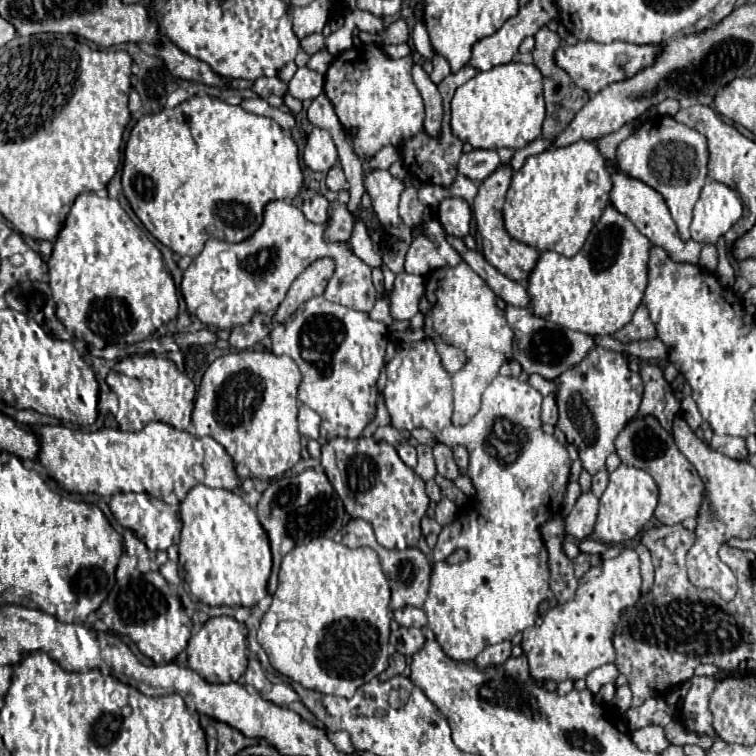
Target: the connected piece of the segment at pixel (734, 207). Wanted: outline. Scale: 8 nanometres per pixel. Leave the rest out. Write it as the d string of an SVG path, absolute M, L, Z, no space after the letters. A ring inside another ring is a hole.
M718 181L706 183L694 207L690 225L692 239L702 245L714 245L742 217L742 211L744 207L736 191Z

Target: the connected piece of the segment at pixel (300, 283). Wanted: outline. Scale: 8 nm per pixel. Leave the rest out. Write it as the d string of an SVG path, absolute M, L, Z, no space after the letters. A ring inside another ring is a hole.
M324 257L324 259L314 261L304 273L300 273L296 277L296 281L292 283L284 301L276 309L272 321L276 325L286 321L302 303L306 303L308 299L312 299L316 295L322 295L326 285L328 285L328 279L332 277L332 273L334 273L334 261L332 259Z

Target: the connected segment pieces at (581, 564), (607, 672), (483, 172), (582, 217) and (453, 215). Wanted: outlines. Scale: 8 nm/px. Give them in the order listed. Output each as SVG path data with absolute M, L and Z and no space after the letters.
M580 553L576 559L574 559L574 573L576 577L580 579L592 565L600 563L600 555L586 555L586 553Z
M608 663L608 665L602 665L602 667L594 669L594 671L586 677L586 687L588 687L592 693L596 693L602 685L606 685L606 683L614 683L616 677L618 677L616 667L614 667L612 663Z
M472 149L470 153L462 153L458 161L458 173L466 175L472 181L484 181L490 173L494 173L500 165L500 157L496 151Z
M576 141L566 147L550 147L524 161L522 169L512 175L504 203L506 231L520 243L538 251L556 251L574 257L604 207L610 203L612 179L608 165L592 141Z
M446 197L438 205L438 221L446 229L446 233L454 237L466 237L472 221L470 205L462 197Z

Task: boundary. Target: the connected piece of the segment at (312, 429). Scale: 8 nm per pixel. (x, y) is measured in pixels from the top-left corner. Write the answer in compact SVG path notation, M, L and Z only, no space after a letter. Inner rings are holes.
M300 405L300 411L298 411L298 431L304 437L308 437L308 439L318 439L318 427L320 427L318 413L314 413L306 405Z

